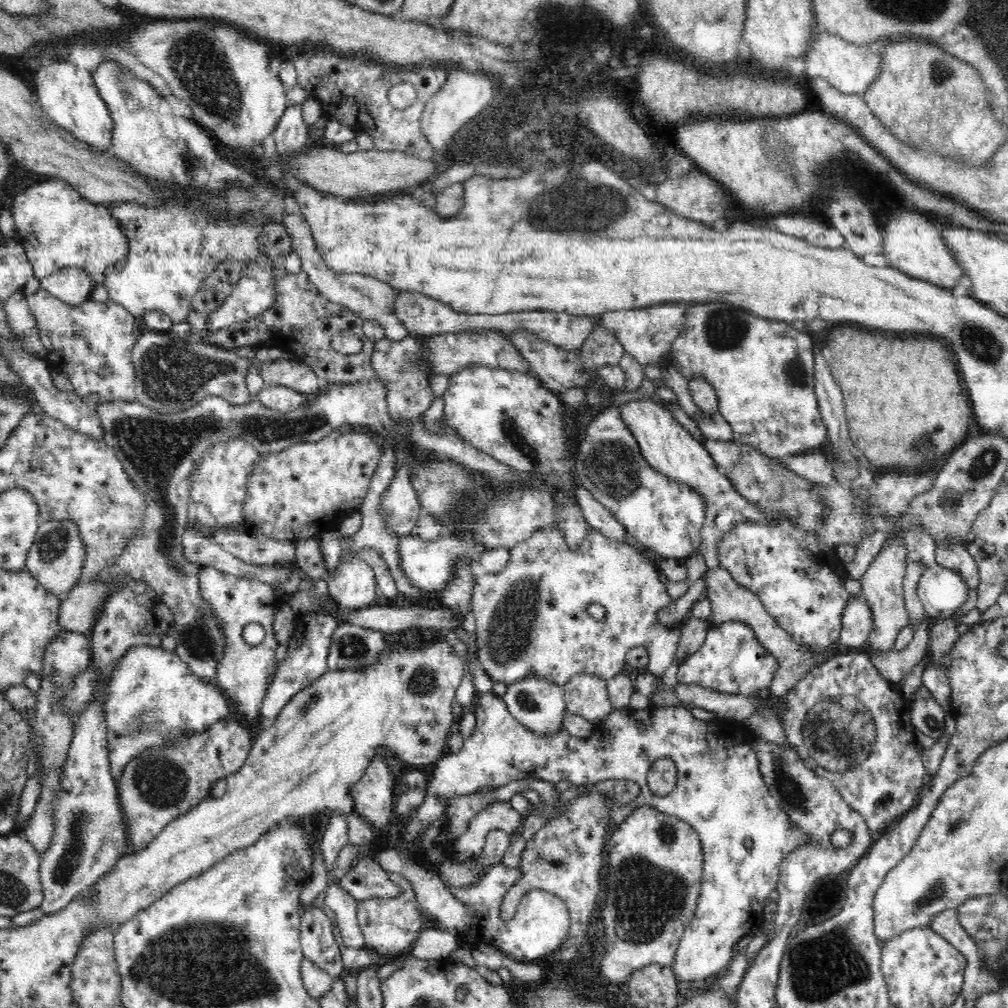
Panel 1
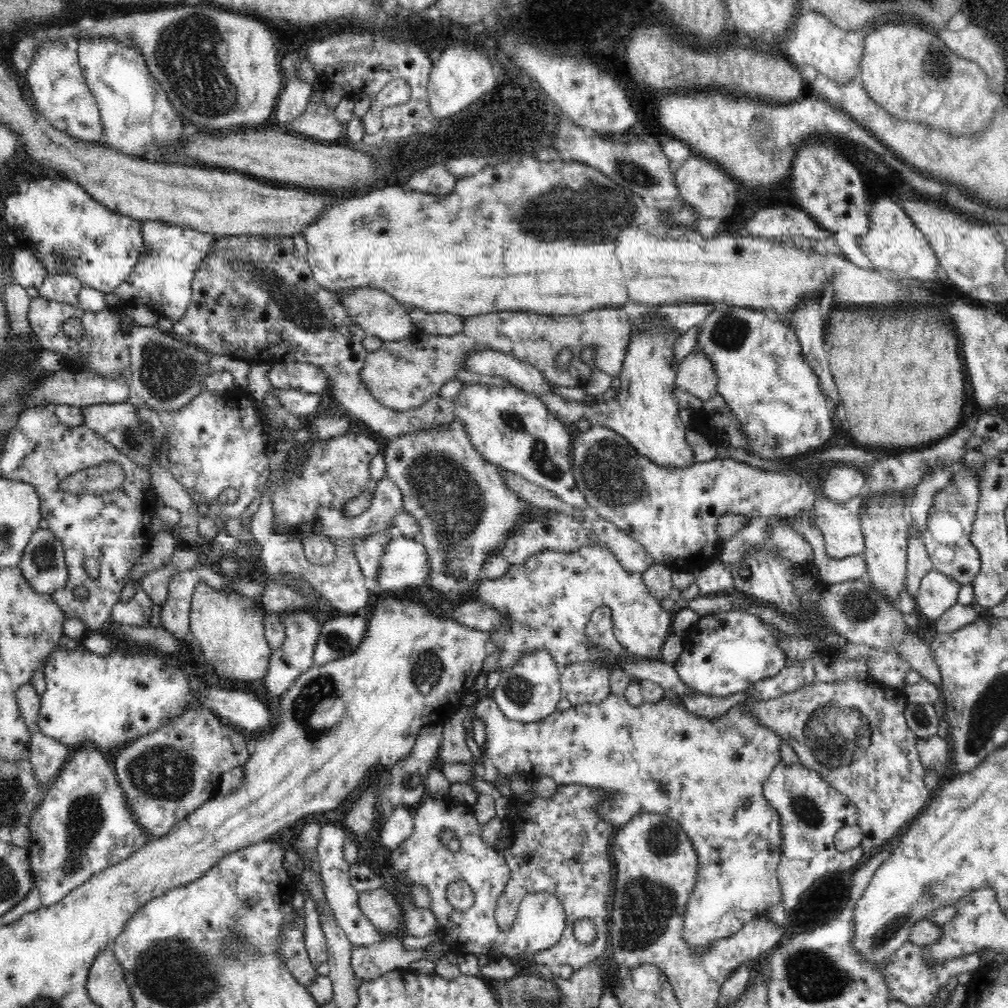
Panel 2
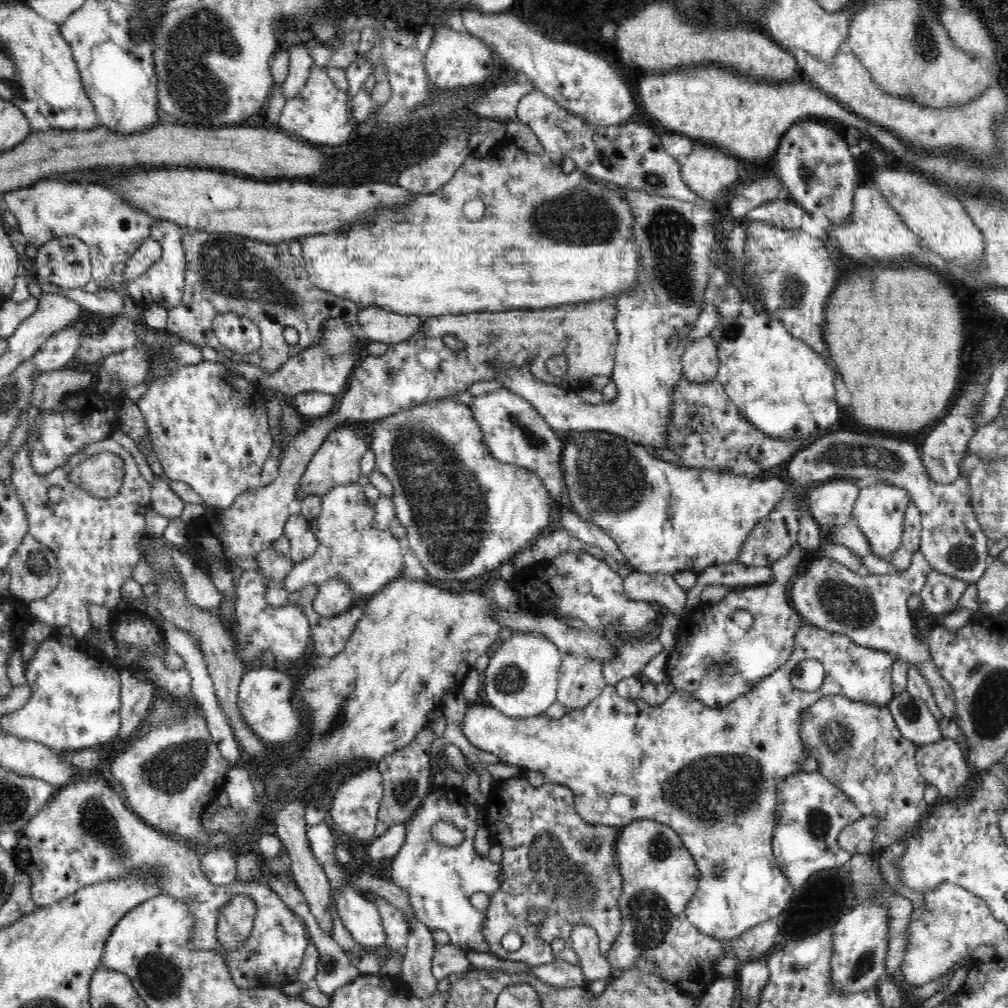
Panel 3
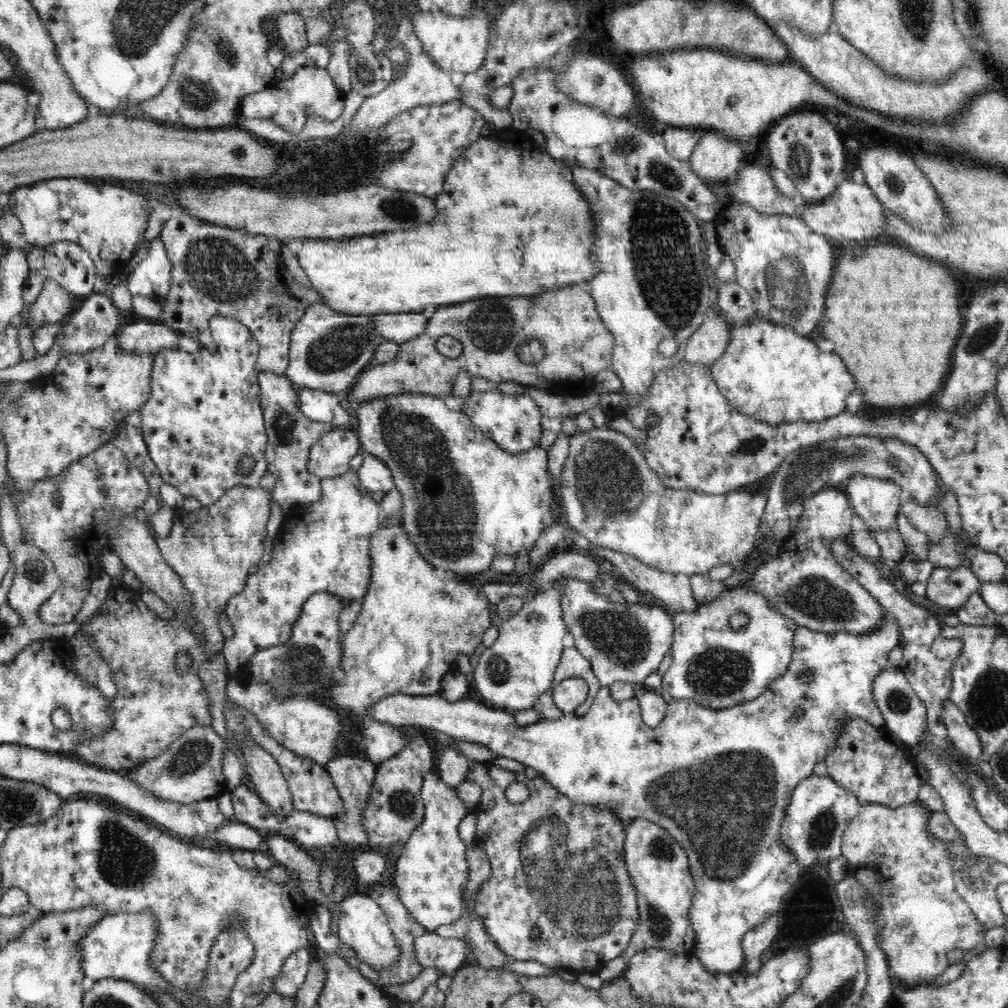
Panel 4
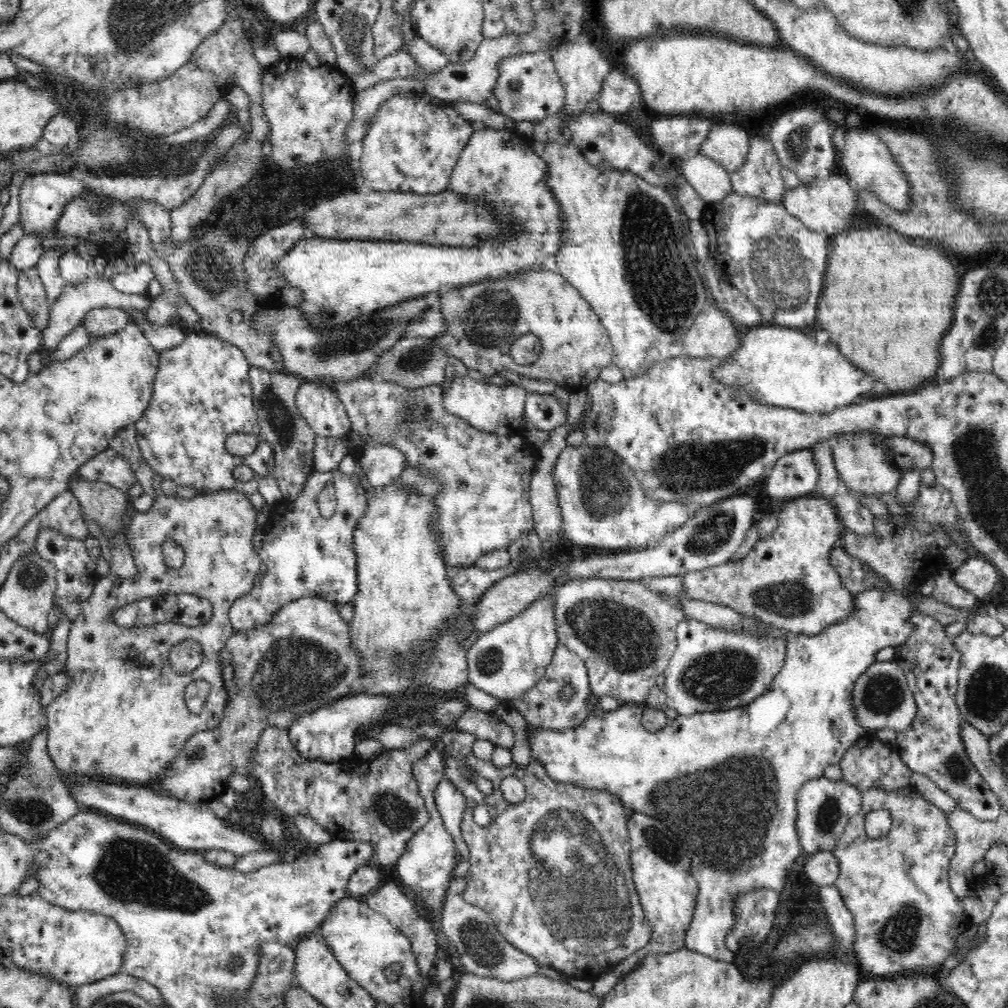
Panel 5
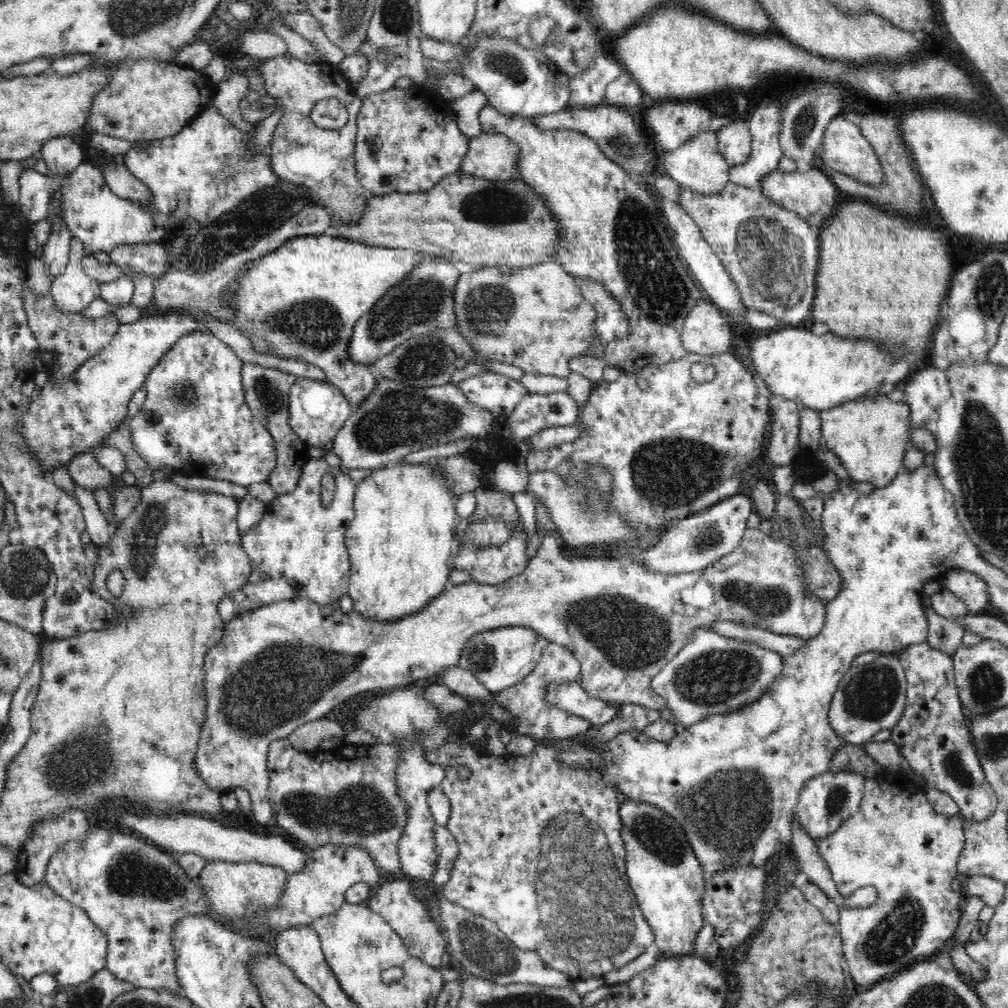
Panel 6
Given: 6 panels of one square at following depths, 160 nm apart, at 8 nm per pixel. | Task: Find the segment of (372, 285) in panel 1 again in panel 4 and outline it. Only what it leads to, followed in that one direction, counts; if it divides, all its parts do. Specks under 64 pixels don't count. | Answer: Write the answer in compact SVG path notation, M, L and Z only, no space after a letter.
M429 312L374 315L376 329L383 339L400 346L424 334L428 320Z

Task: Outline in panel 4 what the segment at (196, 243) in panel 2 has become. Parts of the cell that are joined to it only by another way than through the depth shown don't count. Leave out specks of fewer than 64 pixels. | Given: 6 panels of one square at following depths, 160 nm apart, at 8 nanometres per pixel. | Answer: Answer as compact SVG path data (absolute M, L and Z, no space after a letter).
M159 237L150 243L148 256L129 272L126 288L133 295L144 295L160 302L171 289L171 260Z

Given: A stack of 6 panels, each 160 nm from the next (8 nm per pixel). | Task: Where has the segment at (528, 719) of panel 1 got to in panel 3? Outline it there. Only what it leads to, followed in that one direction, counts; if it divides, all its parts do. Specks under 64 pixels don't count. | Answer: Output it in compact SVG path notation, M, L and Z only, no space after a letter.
M512 631L490 654L485 671L486 700L504 715L512 718L544 715L547 708L557 700L558 672L563 654L542 633Z

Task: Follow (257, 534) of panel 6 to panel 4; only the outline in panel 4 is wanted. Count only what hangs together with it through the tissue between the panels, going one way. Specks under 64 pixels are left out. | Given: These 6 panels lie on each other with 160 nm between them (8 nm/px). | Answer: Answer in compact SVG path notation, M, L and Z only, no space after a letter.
M352 470L337 477L321 478L321 487L320 502L313 502L312 505L296 505L285 512L282 529L273 542L270 562L263 570L254 569L248 577L244 591L227 603L227 610L224 613L234 627L234 636L225 639L222 653L232 678L238 676L240 670L248 664L247 660L258 651L290 640L293 624L310 596L326 592L340 600L352 602L355 599L362 600L368 592L372 576L370 535L381 526L378 521L376 501L367 490L363 490L358 473Z

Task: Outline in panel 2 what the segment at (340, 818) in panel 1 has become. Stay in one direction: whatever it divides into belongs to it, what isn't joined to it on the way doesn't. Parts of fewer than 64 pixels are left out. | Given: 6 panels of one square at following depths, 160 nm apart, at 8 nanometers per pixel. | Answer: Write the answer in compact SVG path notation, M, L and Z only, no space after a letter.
M325 824L321 828L320 838L317 844L316 867L318 867L321 879L323 880L323 888L325 897L329 904L334 918L339 922L342 930L347 934L352 945L371 945L382 939L380 931L370 923L370 919L362 913L359 907L360 894L352 886L349 877L350 864L344 858L344 829L338 825Z

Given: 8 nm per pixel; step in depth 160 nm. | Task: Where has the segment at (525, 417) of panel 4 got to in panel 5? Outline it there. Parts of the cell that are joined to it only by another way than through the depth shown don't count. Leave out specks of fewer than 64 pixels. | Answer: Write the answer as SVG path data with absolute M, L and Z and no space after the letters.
M456 375L451 387L443 391L445 409L481 431L498 436L522 435L526 430L520 426L524 412L527 390L514 383L505 387L494 383L474 380L467 375Z

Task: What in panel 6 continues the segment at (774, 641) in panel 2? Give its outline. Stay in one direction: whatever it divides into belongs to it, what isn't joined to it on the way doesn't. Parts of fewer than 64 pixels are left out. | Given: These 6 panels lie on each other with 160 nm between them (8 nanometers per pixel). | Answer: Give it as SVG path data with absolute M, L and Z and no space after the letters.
M696 628L690 636L690 642L652 678L650 688L666 699L667 706L672 709L673 721L681 722L685 727L714 716L726 714L763 698L765 692L780 675L783 668L783 658L773 650L763 649L755 644L728 638L720 633L702 628Z

